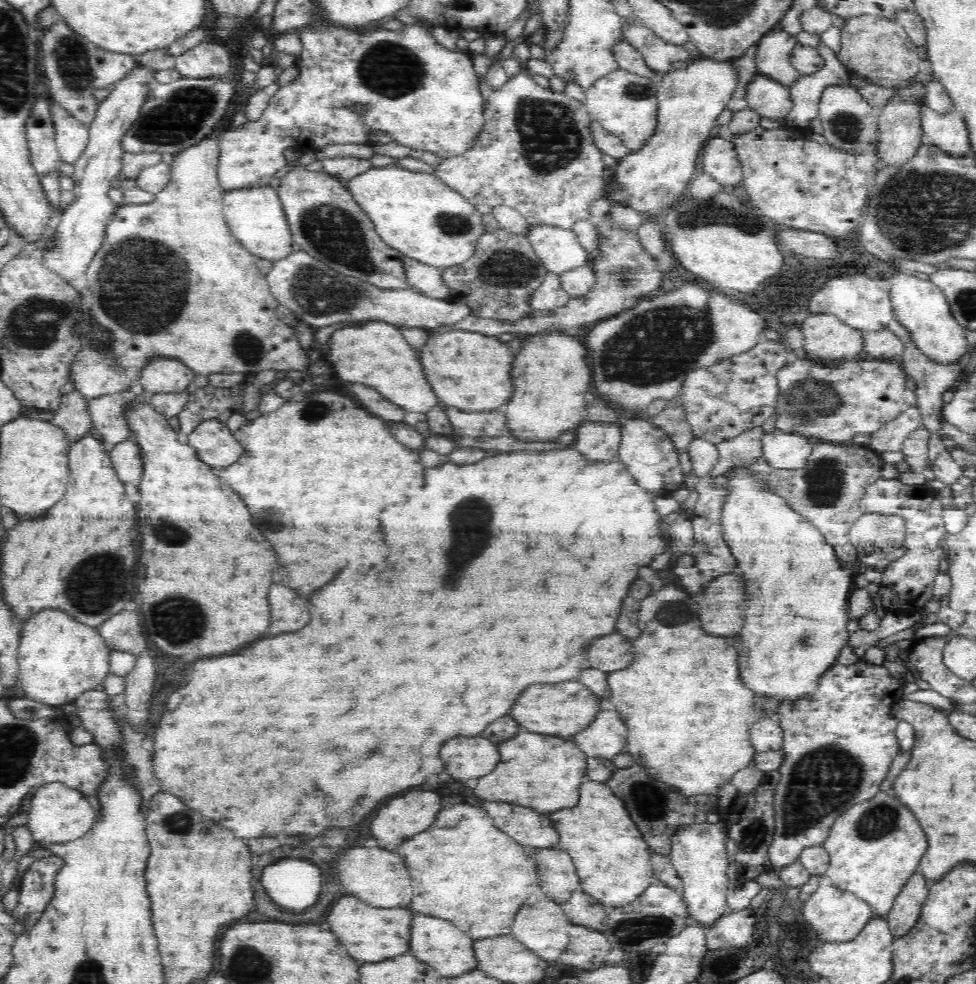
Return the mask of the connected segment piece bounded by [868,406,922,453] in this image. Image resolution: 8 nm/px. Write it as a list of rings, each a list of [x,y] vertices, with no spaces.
[[[918,407],[908,408],[902,415],[892,421],[886,421],[886,424],[869,434],[868,447],[878,453],[900,451],[902,441],[912,429],[922,425],[921,420]]]

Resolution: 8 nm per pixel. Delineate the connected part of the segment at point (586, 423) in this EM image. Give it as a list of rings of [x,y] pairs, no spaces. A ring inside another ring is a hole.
[[[582,420],[574,429],[575,447],[588,459],[613,459],[619,454],[621,422]]]

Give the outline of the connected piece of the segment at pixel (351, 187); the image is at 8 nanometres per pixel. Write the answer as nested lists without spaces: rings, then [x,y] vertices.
[[[392,164],[372,166],[343,181],[379,239],[416,263],[440,270],[462,264],[473,253],[476,237],[486,231],[474,205],[433,173],[420,174]]]

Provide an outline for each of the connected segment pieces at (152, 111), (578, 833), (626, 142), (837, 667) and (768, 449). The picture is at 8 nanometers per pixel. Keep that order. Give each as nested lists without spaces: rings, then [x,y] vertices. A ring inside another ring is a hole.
[[[180,77],[174,82],[156,82],[142,105],[138,118],[126,129],[119,140],[122,152],[131,154],[157,152],[175,154],[180,149],[193,145],[214,131],[222,120],[234,96],[234,82],[213,79]]]
[[[585,779],[579,790],[578,804],[574,808],[546,814],[560,836],[556,848],[570,854],[584,892],[598,898],[606,907],[627,905],[657,881],[657,873],[650,868],[652,862],[646,842],[642,840],[636,823],[630,820],[623,800],[606,782]]]
[[[624,69],[598,77],[587,89],[583,106],[591,118],[590,134],[599,150],[612,158],[621,159],[629,152],[642,148],[654,134],[657,123],[655,92],[659,87],[656,79],[640,76]]]
[[[859,661],[853,665],[842,665],[835,662],[827,671],[822,673],[820,682],[818,682],[818,688],[814,694],[810,694],[804,700],[796,700],[793,704],[789,700],[780,703],[776,721],[779,723],[779,727],[783,732],[782,750],[784,752],[784,759],[779,767],[780,780],[775,784],[775,790],[773,792],[774,830],[770,844],[767,846],[768,871],[777,872],[782,867],[796,863],[801,850],[820,845],[823,840],[826,840],[827,832],[830,830],[835,818],[846,812],[846,809],[850,809],[852,806],[868,800],[871,796],[874,796],[874,793],[880,791],[880,784],[882,784],[888,775],[892,761],[896,756],[901,754],[898,738],[895,735],[896,726],[899,721],[889,716],[888,706],[886,704],[894,698],[898,699],[897,695],[902,692],[904,684],[905,681],[903,679],[892,677],[889,671],[882,665],[866,664],[863,661]]]
[[[772,429],[761,438],[763,462],[774,470],[802,470],[809,465],[813,441]]]

